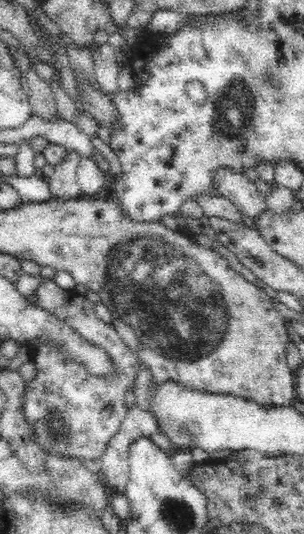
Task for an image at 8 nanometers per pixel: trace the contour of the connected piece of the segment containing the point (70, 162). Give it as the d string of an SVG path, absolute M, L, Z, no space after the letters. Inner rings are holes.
M76 150L68 152L64 159L55 165L55 173L47 180L54 199L71 200L82 197L77 181L77 166L81 160Z

